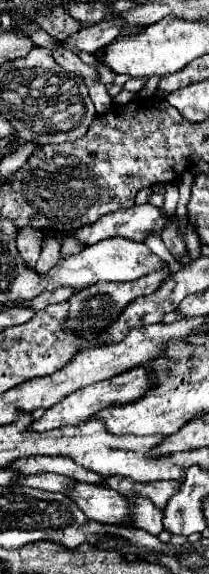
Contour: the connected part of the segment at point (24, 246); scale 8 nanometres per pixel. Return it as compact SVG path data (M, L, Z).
M24 227L18 233L16 247L18 247L18 255L22 257L24 265L34 267L38 257L40 257L40 249L42 249L42 233L32 229L32 227Z

